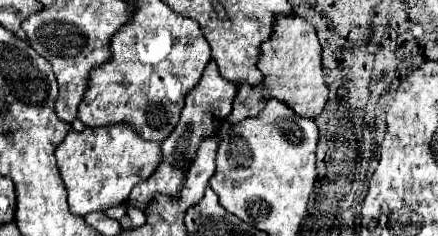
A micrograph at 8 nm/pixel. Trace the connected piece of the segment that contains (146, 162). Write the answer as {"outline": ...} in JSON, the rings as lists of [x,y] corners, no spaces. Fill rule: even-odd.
{"outline":[[[114,123],[110,127],[86,129],[82,133],[68,131],[56,147],[56,161],[68,191],[68,205],[74,215],[84,217],[92,211],[116,207],[128,199],[132,187],[152,175],[160,163],[160,143],[142,139],[132,125]]]}

